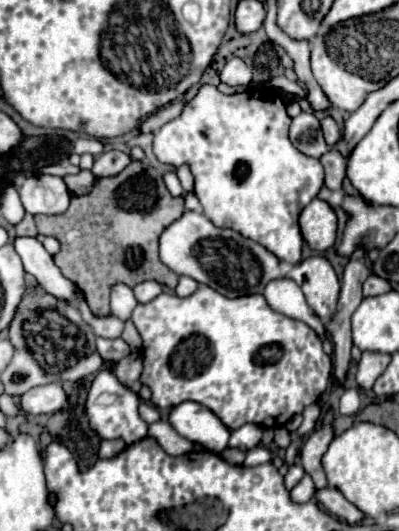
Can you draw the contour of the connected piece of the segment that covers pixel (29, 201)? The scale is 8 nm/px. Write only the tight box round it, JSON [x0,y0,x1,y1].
[18,174,70,214]

